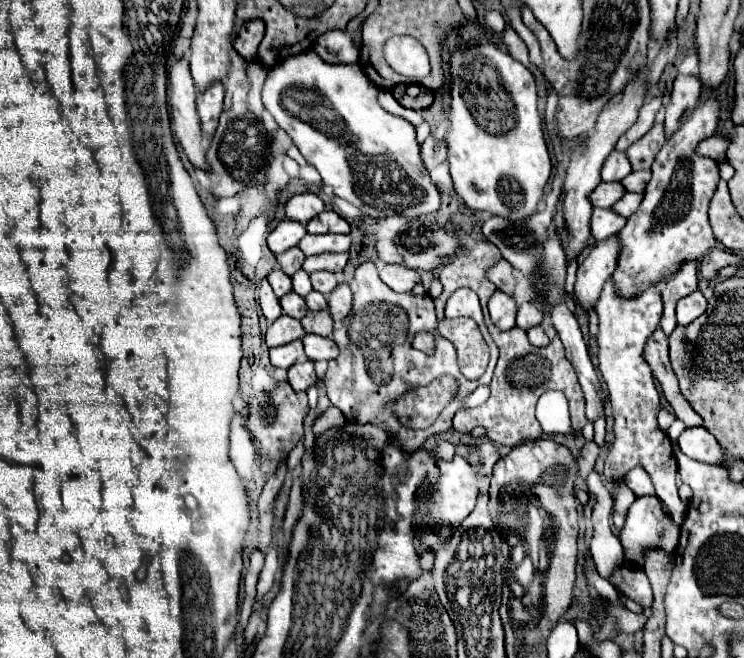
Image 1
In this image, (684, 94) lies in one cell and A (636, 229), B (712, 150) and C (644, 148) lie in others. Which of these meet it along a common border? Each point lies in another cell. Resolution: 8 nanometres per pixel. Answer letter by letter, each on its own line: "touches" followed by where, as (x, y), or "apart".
A: touches (684, 119)
B: apart
C: touches (664, 131)

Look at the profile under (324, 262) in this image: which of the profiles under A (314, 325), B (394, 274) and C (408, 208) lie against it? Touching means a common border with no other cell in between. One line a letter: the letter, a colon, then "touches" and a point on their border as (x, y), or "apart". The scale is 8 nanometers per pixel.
A: apart
B: apart
C: apart

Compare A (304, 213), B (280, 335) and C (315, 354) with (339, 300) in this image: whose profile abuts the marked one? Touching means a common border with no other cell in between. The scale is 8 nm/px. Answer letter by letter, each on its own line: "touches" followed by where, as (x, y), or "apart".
A: apart
B: apart
C: apart

